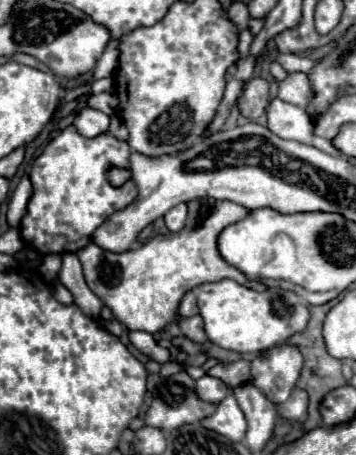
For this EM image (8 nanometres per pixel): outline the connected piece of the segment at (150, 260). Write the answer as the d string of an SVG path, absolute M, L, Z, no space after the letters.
M220 201L200 227L184 227L176 233L158 235L148 243L120 255L108 253L98 245L88 243L80 251L86 283L112 309L114 317L130 331L162 331L168 323L174 321L178 303L186 291L192 291L194 287L208 281L234 279L240 285L246 281L242 271L230 267L230 263L218 255L218 235L222 233L222 227L242 221L246 215L250 215L250 209L238 203Z

